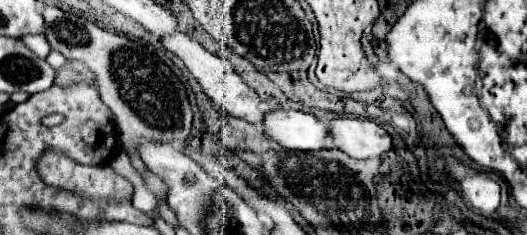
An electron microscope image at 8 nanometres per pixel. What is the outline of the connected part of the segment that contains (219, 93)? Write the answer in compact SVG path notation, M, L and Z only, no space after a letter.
M171 32L167 36L159 36L159 40L161 40L161 44L169 52L173 52L175 56L179 56L183 60L183 64L187 66L187 70L195 76L195 80L199 82L199 86L203 88L203 92L207 96L211 96L213 102L217 102L219 106L223 106L229 114L233 114L237 118L243 118L243 120L247 120L251 124L259 124L263 120L263 110L261 110L259 96L255 94L253 88L249 88L239 78L239 74L231 68L231 64L227 60L223 60L217 54L207 52L199 42L195 42L193 38L189 38L189 34L185 34L185 32Z

